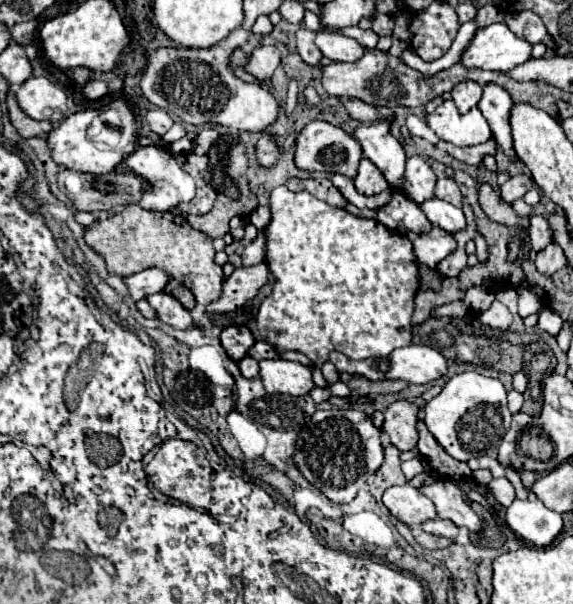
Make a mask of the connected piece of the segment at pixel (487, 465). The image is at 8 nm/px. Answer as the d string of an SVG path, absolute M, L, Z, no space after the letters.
M486 455L486 457L478 457L478 459L470 459L468 461L470 469L476 471L476 469L488 469L492 473L492 477L504 477L504 467L498 463L498 459Z

